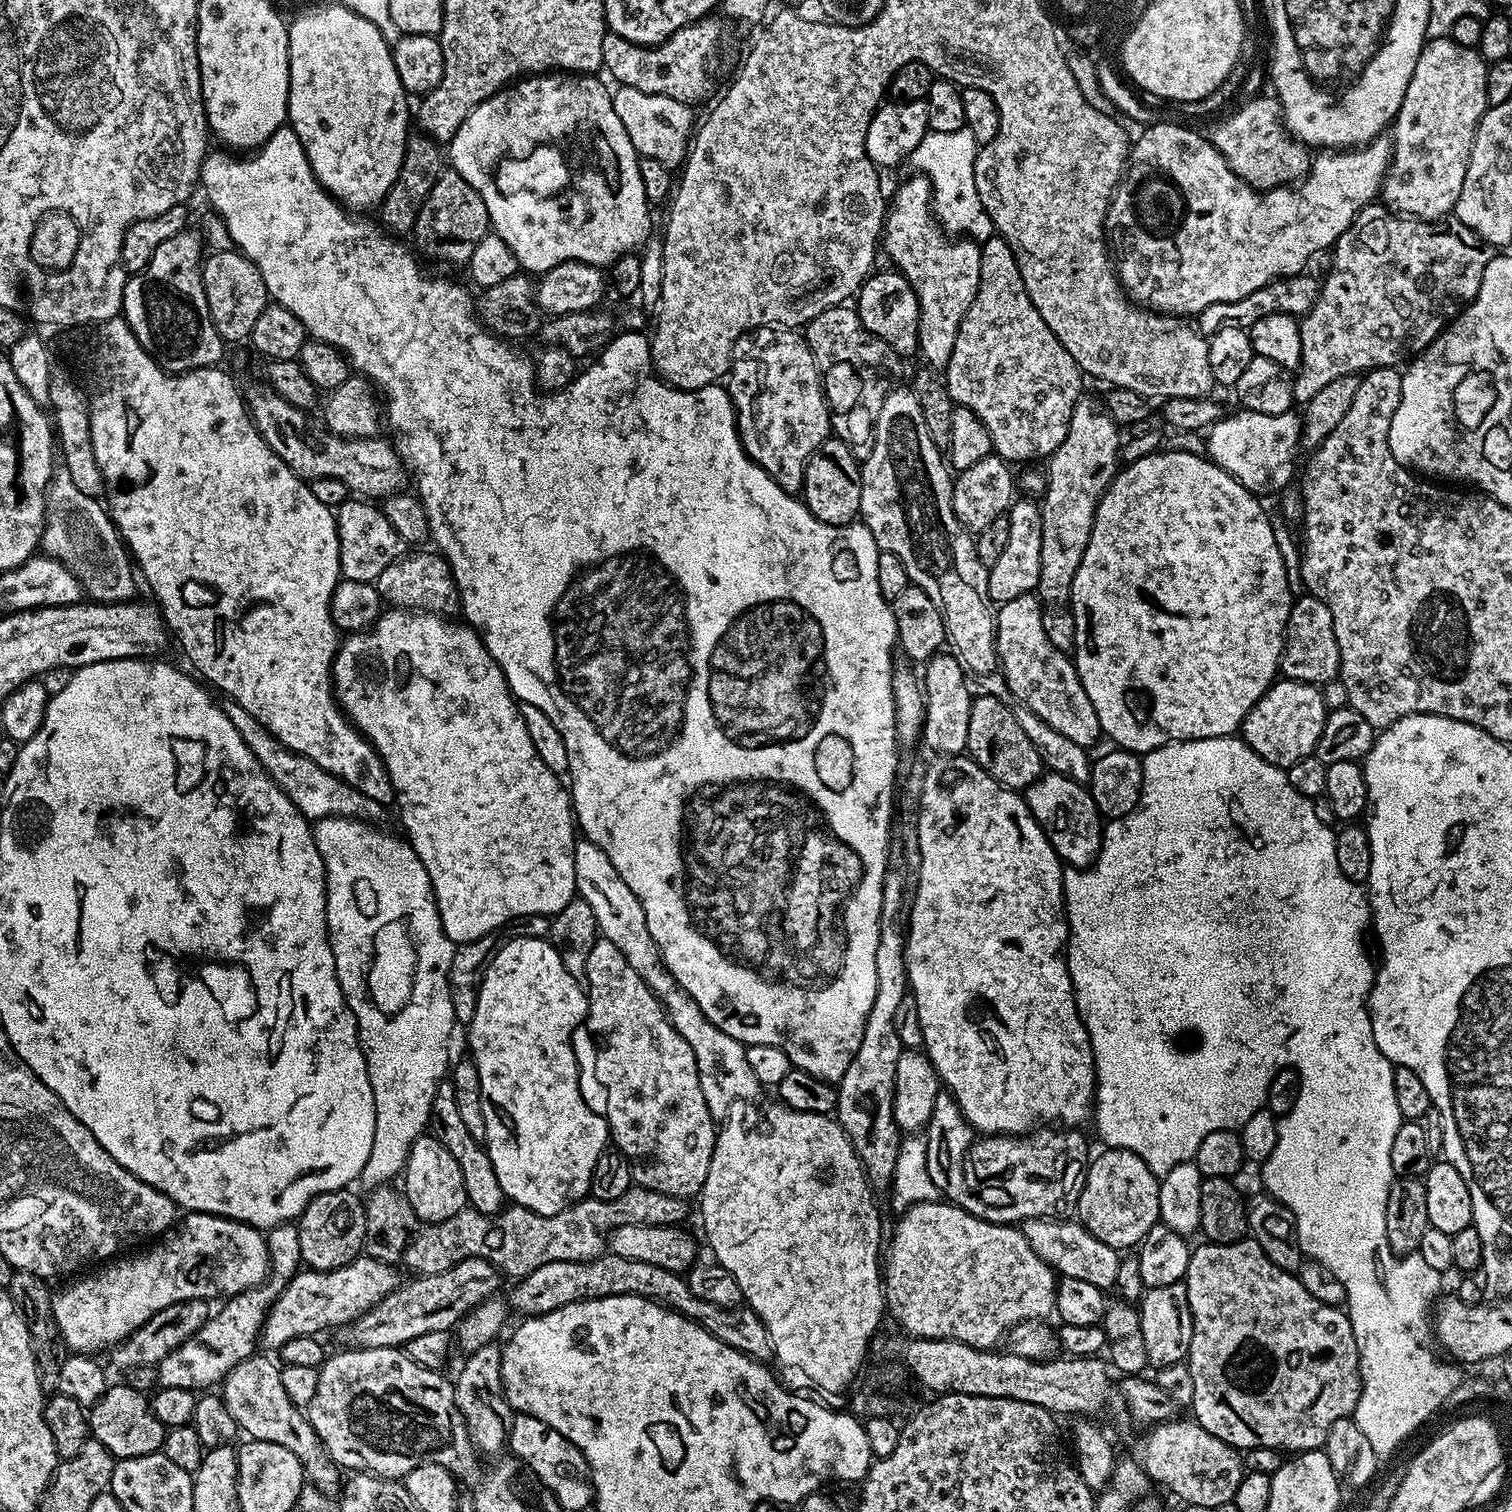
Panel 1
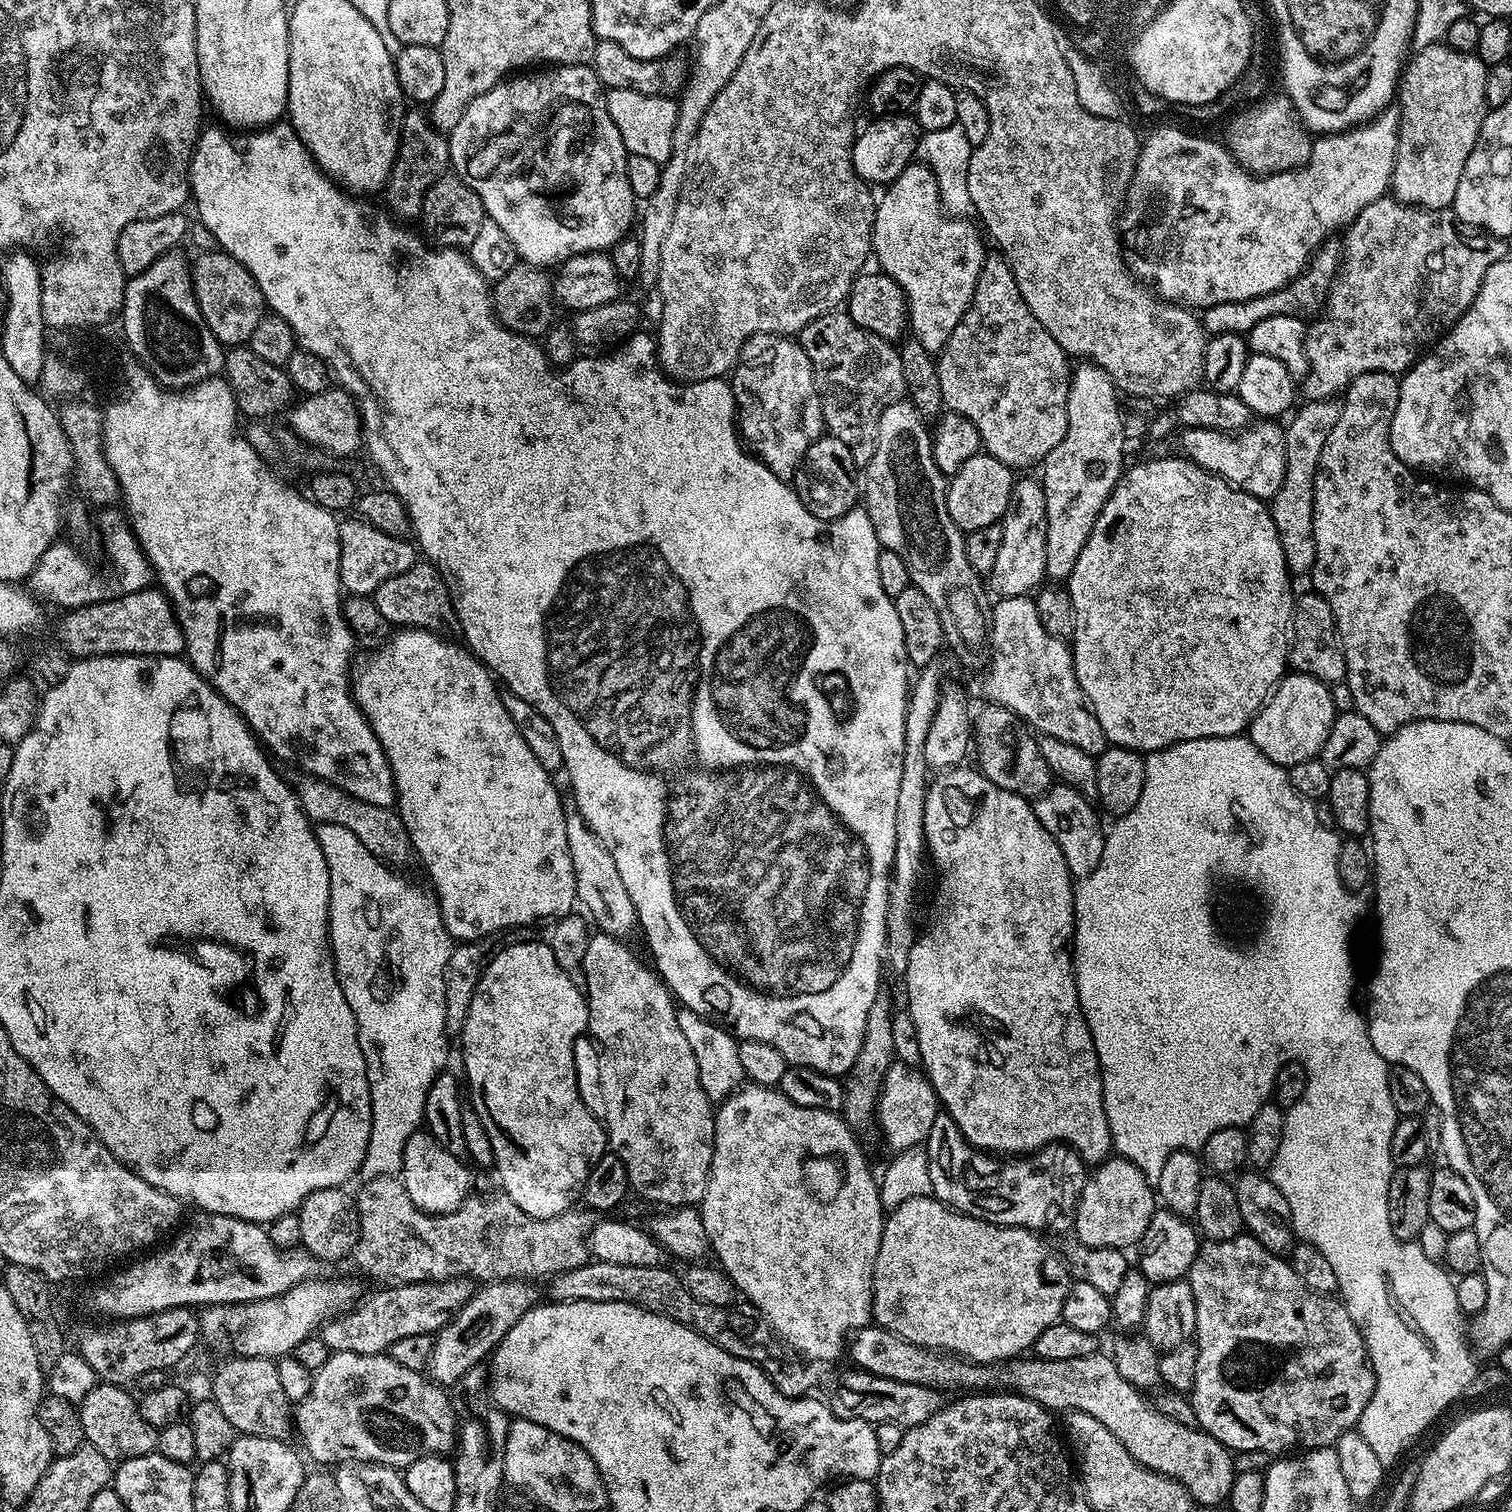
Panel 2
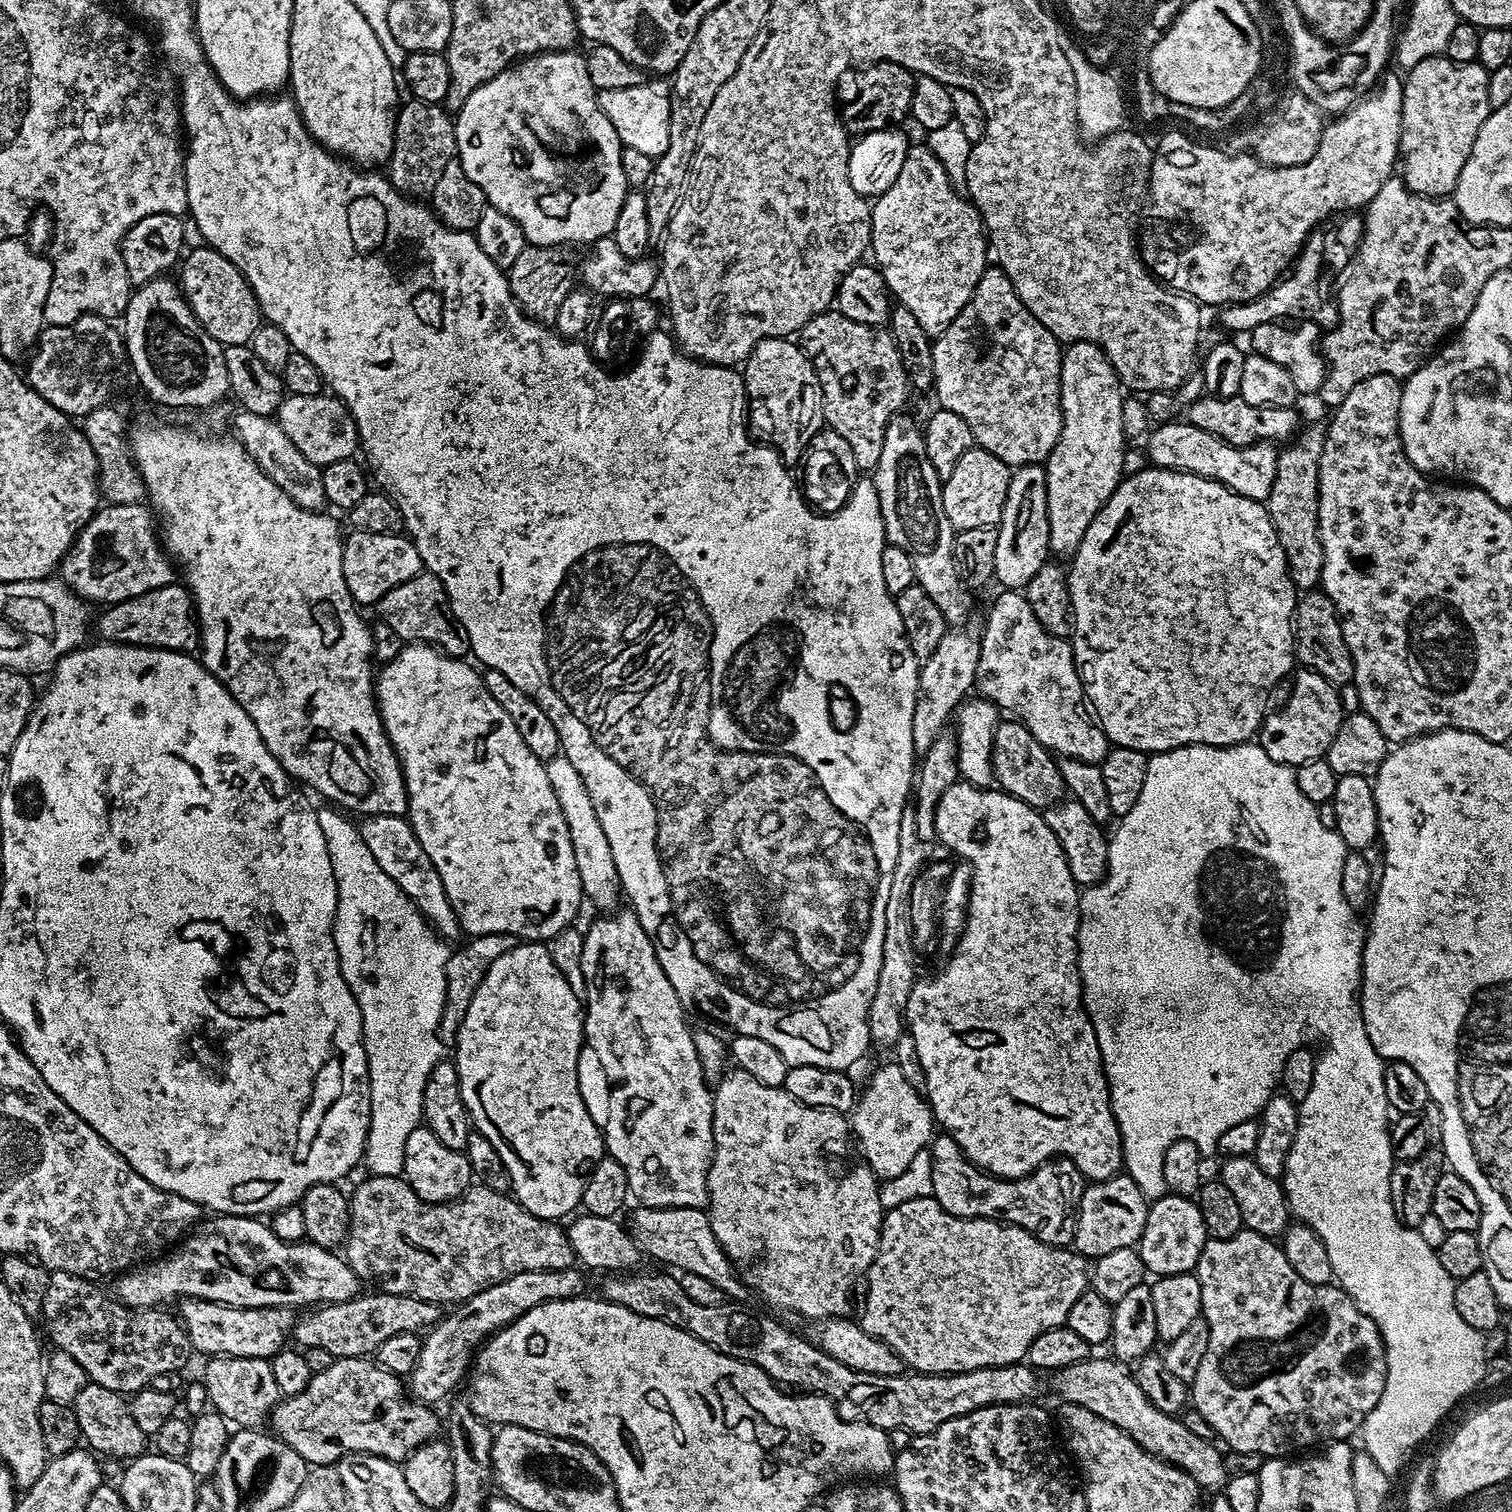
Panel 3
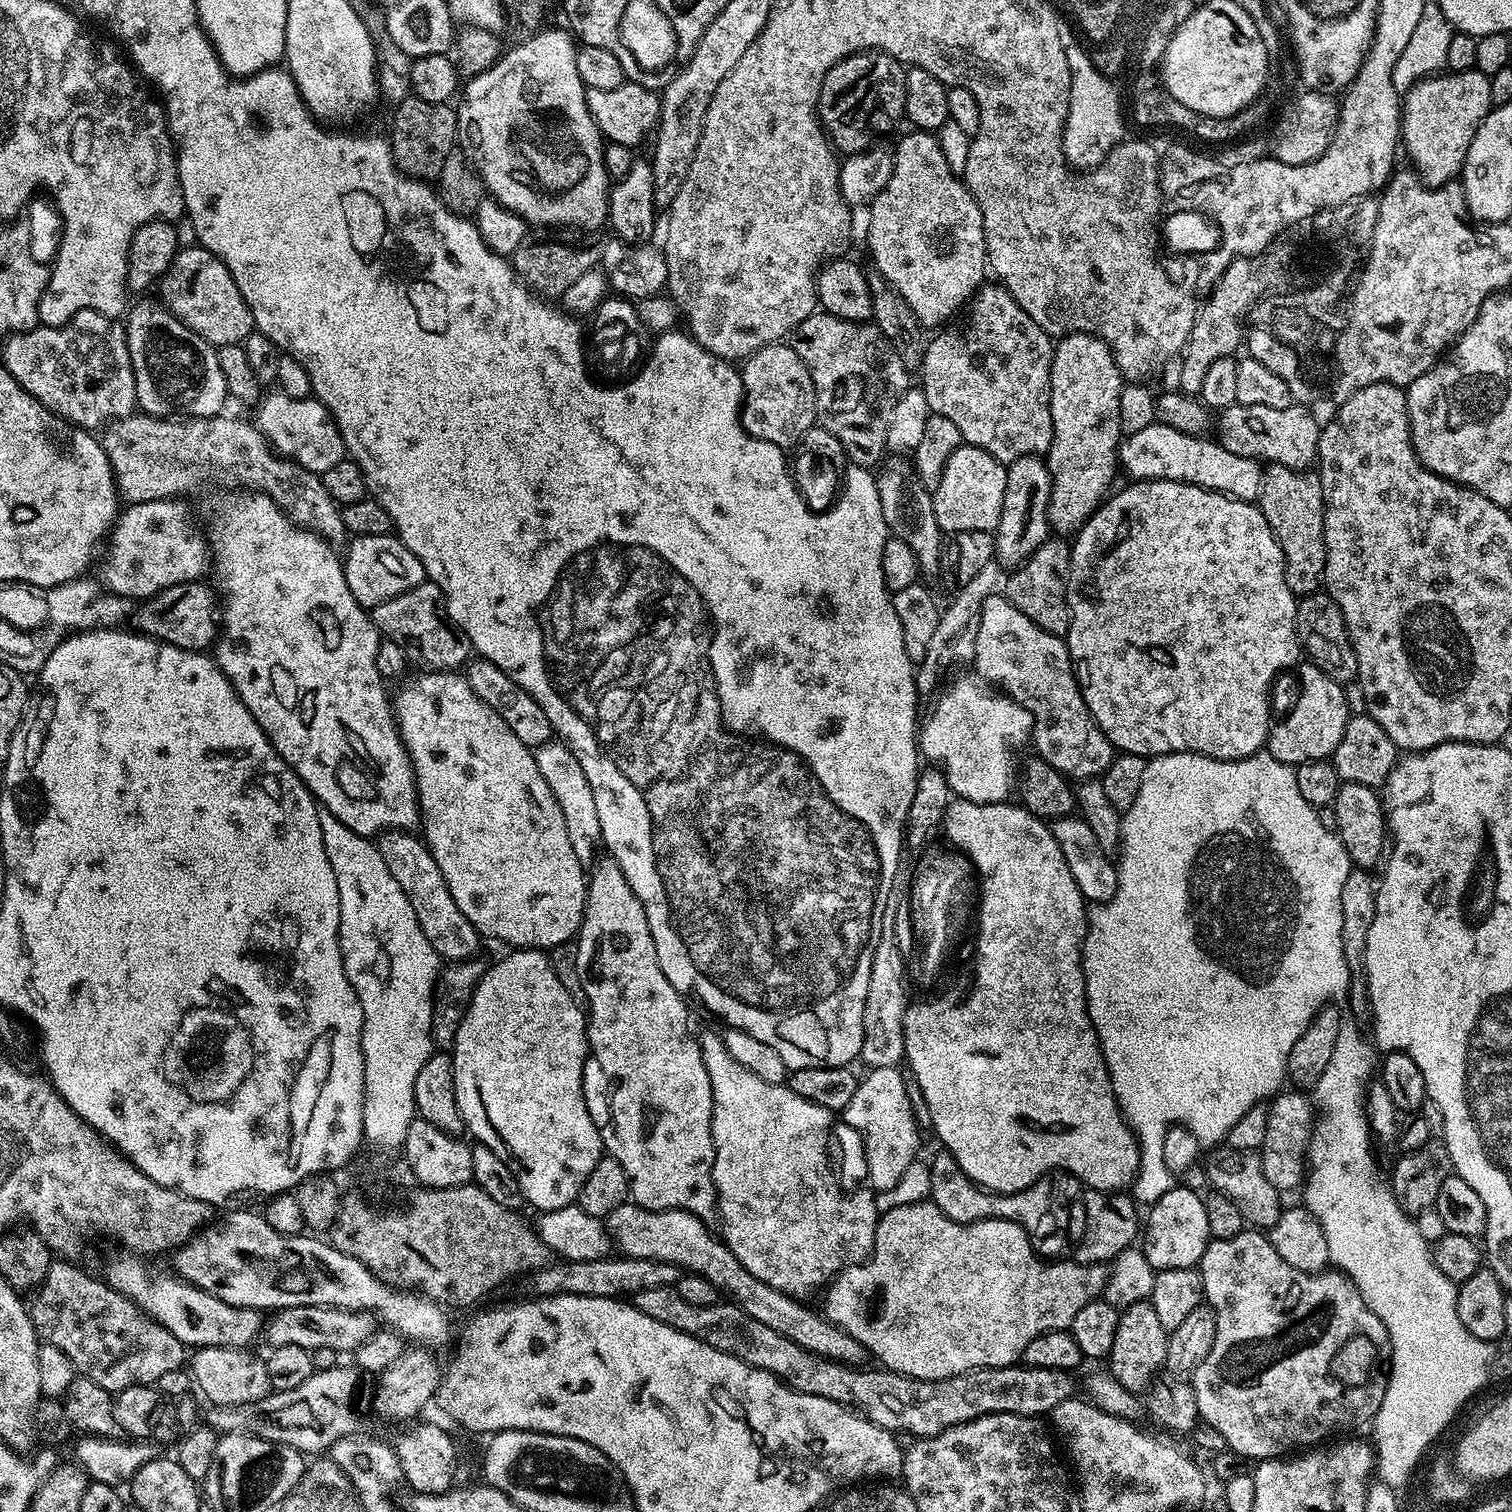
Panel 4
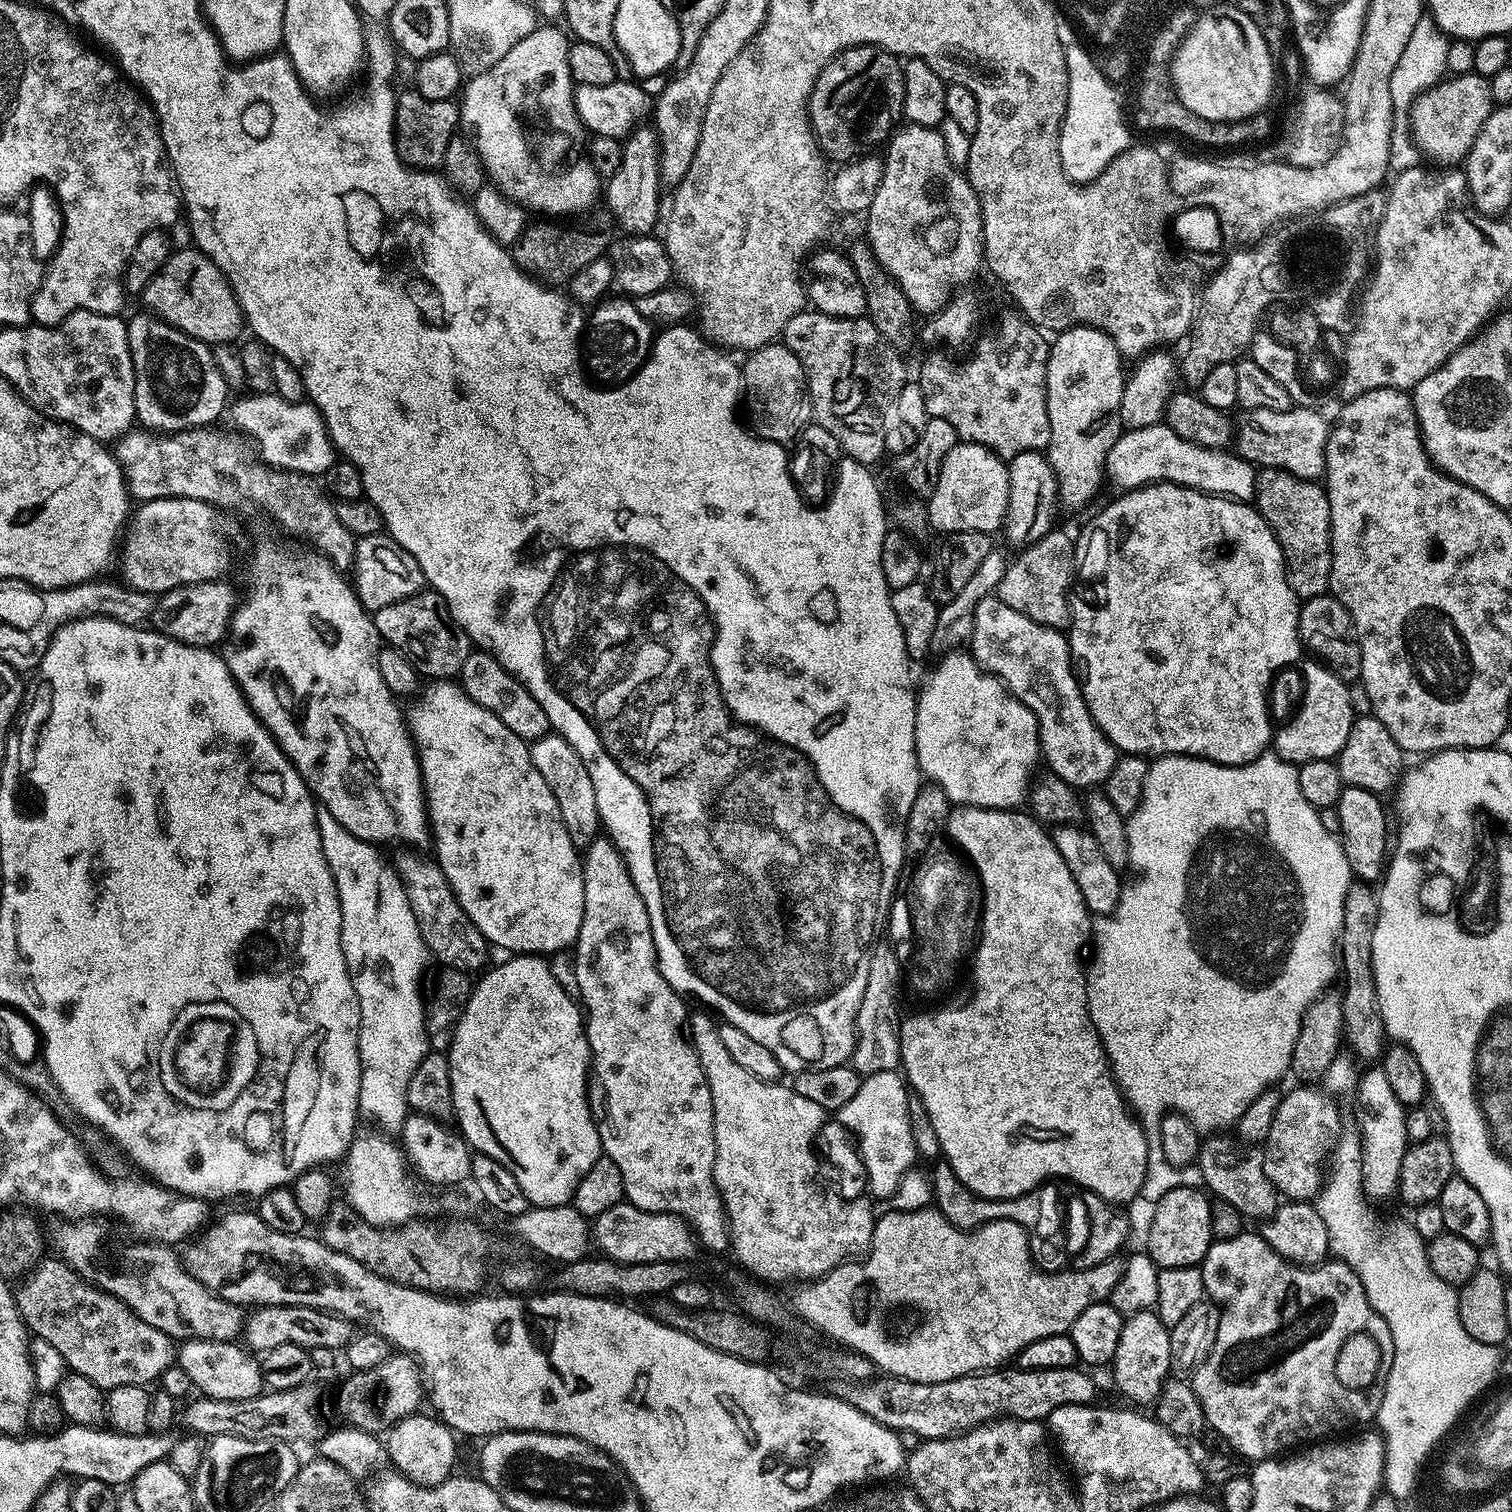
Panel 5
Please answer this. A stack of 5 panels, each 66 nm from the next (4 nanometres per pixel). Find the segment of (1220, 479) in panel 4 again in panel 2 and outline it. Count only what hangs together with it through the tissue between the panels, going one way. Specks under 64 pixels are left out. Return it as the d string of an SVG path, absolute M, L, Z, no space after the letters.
M1276 422L1256 423L1235 434L1219 432L1213 428L1184 428L1179 433L1179 451L1199 468L1221 476L1233 488L1240 488L1246 494L1256 496L1262 501L1271 501L1272 496L1278 494L1282 478L1286 474L1285 429L1279 428L1276 425L1279 423Z

